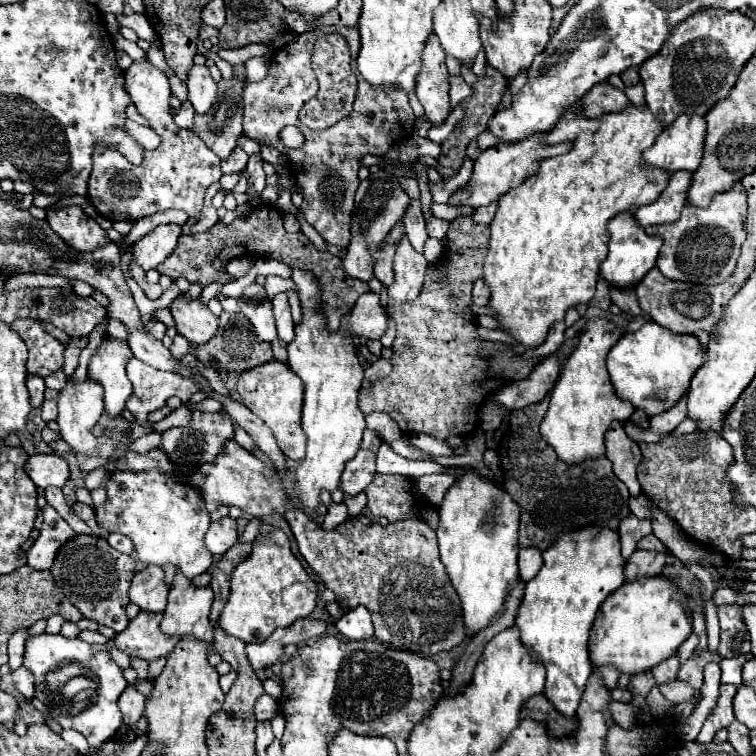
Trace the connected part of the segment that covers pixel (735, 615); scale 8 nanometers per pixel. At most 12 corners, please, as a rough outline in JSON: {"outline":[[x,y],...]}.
{"outline":[[721,604],[723,658],[751,656],[741,604]]}

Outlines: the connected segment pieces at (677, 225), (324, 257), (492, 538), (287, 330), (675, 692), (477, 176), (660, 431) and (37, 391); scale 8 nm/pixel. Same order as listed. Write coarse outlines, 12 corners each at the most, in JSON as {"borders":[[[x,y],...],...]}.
{"borders":[[[739,184],[709,208],[687,204],[663,238],[669,280],[723,282],[745,242]],[[277,206],[181,236],[159,274],[201,288],[233,278],[227,262],[275,258],[313,272],[331,332],[369,290],[289,234]],[[463,474],[439,506],[439,554],[467,634],[519,584],[519,506]],[[285,294],[273,300],[279,338],[293,340],[293,320]],[[681,680],[659,686],[671,702],[683,702],[693,696],[693,688]],[[547,132],[481,152],[451,206],[487,206],[571,144]],[[685,402],[653,416],[649,428],[625,422],[625,432],[637,444],[659,442],[687,418]],[[39,376],[27,378],[31,406],[43,404],[45,382]]]}

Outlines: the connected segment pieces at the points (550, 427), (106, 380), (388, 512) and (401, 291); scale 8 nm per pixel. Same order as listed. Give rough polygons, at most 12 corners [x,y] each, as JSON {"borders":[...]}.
{"borders":[[[587,322],[539,428],[565,464],[603,458],[635,412],[605,356],[623,330]],[[105,338],[89,364],[101,384],[105,414],[123,414],[133,386],[125,374],[131,350]],[[375,476],[367,508],[389,522],[423,518],[413,478]],[[403,236],[395,252],[389,298],[413,302],[421,294],[427,260]]]}

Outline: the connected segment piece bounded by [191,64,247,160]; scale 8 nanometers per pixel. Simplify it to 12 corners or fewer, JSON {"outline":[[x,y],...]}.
{"outline":[[243,64],[219,82],[213,108],[191,126],[209,150],[227,160],[241,130]]}

